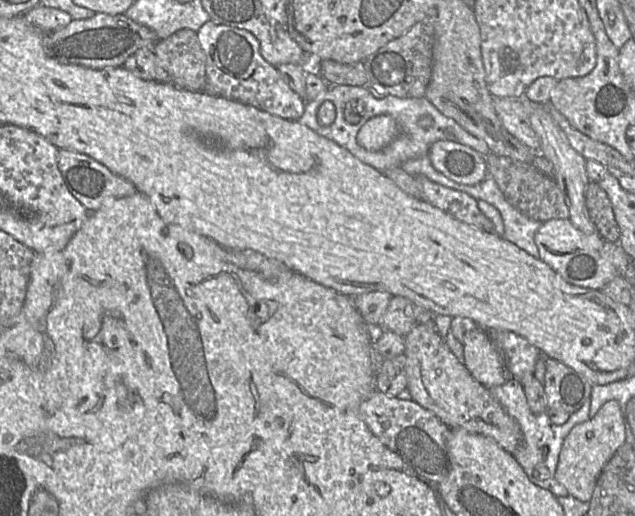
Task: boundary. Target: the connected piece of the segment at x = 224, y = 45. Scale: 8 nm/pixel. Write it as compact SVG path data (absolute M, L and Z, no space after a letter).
M206 22L198 31L201 48L206 56L206 93L255 107L288 120L298 120L306 101L284 81L277 68L260 53L257 38L250 32Z

